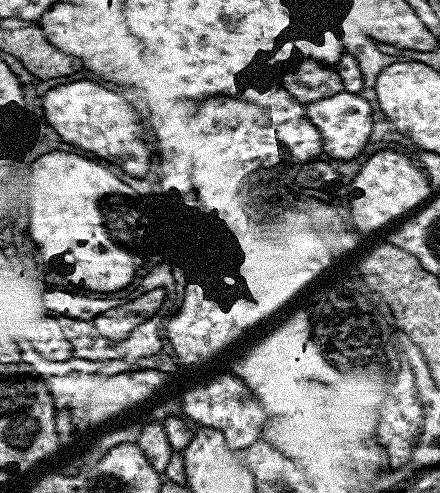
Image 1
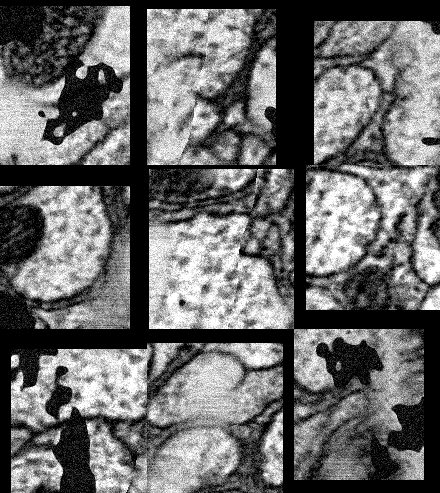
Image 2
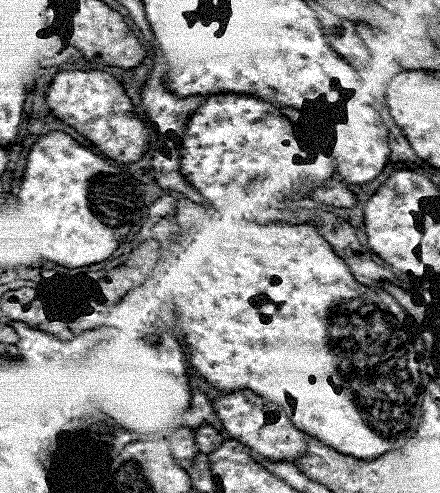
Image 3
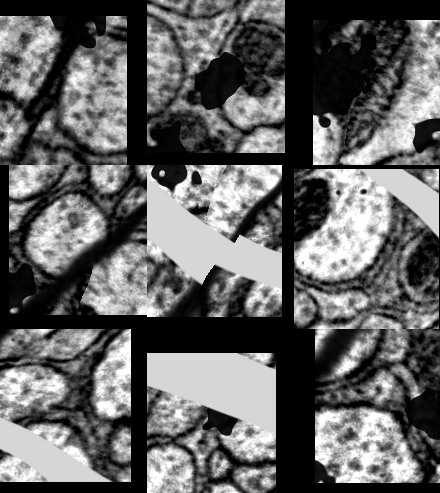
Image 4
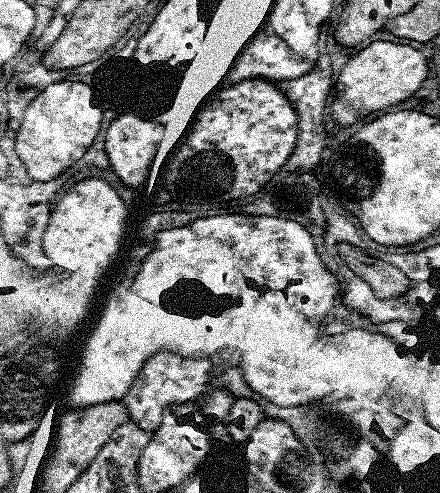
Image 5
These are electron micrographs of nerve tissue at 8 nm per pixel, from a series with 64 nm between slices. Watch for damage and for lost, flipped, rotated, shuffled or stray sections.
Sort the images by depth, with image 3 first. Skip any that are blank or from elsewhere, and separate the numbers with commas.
3, 4, 2, 1, 5

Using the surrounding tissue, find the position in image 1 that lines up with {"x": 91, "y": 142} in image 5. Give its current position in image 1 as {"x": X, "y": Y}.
{"x": 386, "y": 114}

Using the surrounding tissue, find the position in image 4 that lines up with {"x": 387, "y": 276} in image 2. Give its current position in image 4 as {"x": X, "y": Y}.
{"x": 200, "y": 120}

